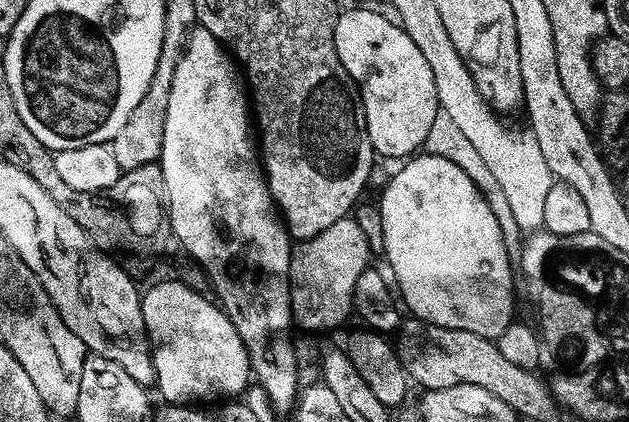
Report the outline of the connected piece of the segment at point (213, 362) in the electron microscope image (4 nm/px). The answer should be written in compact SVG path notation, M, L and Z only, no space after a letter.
M172 281L172 283L159 283L156 287L151 287L148 291L142 292L143 300L143 320L147 326L147 338L151 340L153 346L151 356L153 357L153 365L155 366L155 387L164 395L166 402L171 405L187 405L192 402L194 395L223 395L219 397L239 397L243 390L247 387L247 382L252 382L253 374L251 370L250 357L247 353L246 345L244 345L241 337L238 335L237 329L234 327L233 321L226 314L218 302L207 300L206 294L189 289L185 284Z

